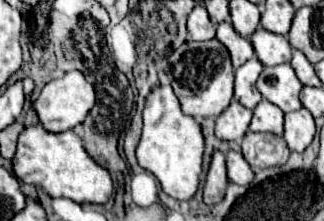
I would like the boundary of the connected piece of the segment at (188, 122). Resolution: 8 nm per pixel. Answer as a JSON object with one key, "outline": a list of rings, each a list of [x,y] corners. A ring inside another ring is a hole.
{"outline":[[[155,87],[143,111],[143,137],[137,147],[137,161],[143,169],[151,171],[163,191],[173,199],[191,199],[199,189],[203,171],[205,135],[201,125],[181,111],[181,105],[171,87]]]}

